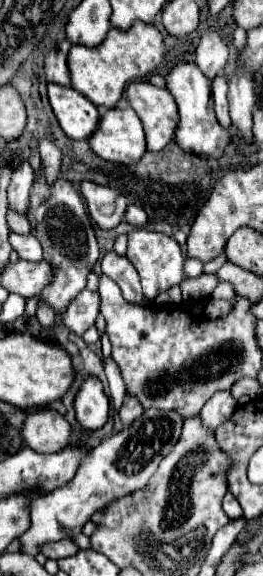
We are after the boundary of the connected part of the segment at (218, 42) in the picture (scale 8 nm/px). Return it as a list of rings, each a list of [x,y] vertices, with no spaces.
[[[209,27],[201,35],[201,43],[195,51],[195,63],[199,65],[199,69],[203,71],[203,75],[207,79],[213,79],[219,71],[223,71],[227,57],[229,57],[227,43],[223,41],[223,37],[215,29]]]

